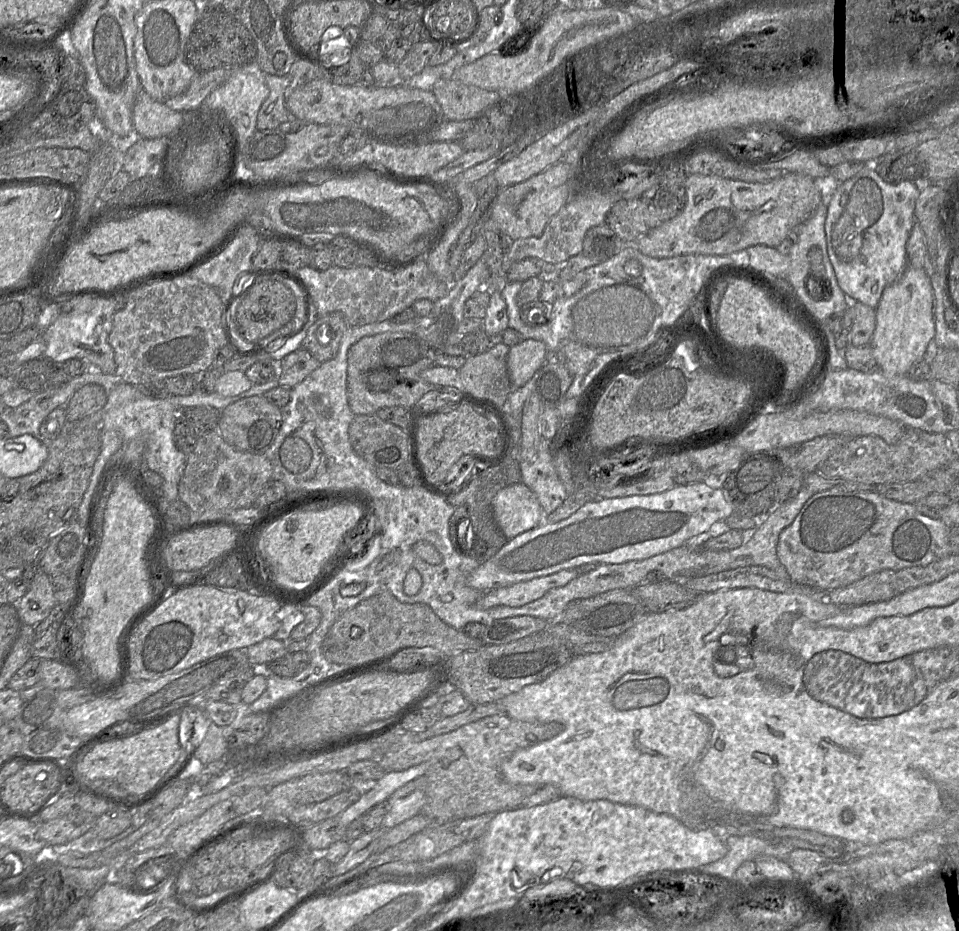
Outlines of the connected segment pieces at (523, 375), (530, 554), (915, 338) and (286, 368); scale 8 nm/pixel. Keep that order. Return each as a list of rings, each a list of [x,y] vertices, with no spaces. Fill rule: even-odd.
[[[525,339],[510,347],[506,363],[510,382],[514,388],[524,386],[543,366],[546,351],[545,343],[534,339]]]
[[[694,482],[683,486],[674,486],[672,489],[652,495],[634,495],[614,499],[595,498],[594,500],[587,502],[577,512],[565,520],[557,523],[543,522],[540,526],[525,531],[513,539],[508,540],[507,543],[493,557],[480,564],[479,567],[467,577],[467,585],[481,592],[487,592],[492,589],[510,586],[512,584],[528,581],[533,578],[548,576],[563,569],[577,568],[588,563],[594,562],[603,564],[620,564],[628,561],[644,560],[684,545],[689,539],[695,538],[696,536],[708,531],[710,527],[717,521],[725,520],[725,524],[730,529],[750,533],[753,532],[759,525],[760,518],[763,517],[752,517],[735,514],[733,511],[733,505],[726,499],[726,494],[724,494],[723,490],[719,487],[710,487],[704,482]]]
[[[908,266],[897,280],[884,289],[875,312],[876,325],[869,346],[877,361],[877,368],[886,376],[907,375],[913,364],[924,358],[930,360],[934,349],[942,348],[934,344],[933,290],[930,279],[924,270]]]
[[[300,348],[291,352],[279,362],[279,386],[292,389],[319,365],[307,350]]]

